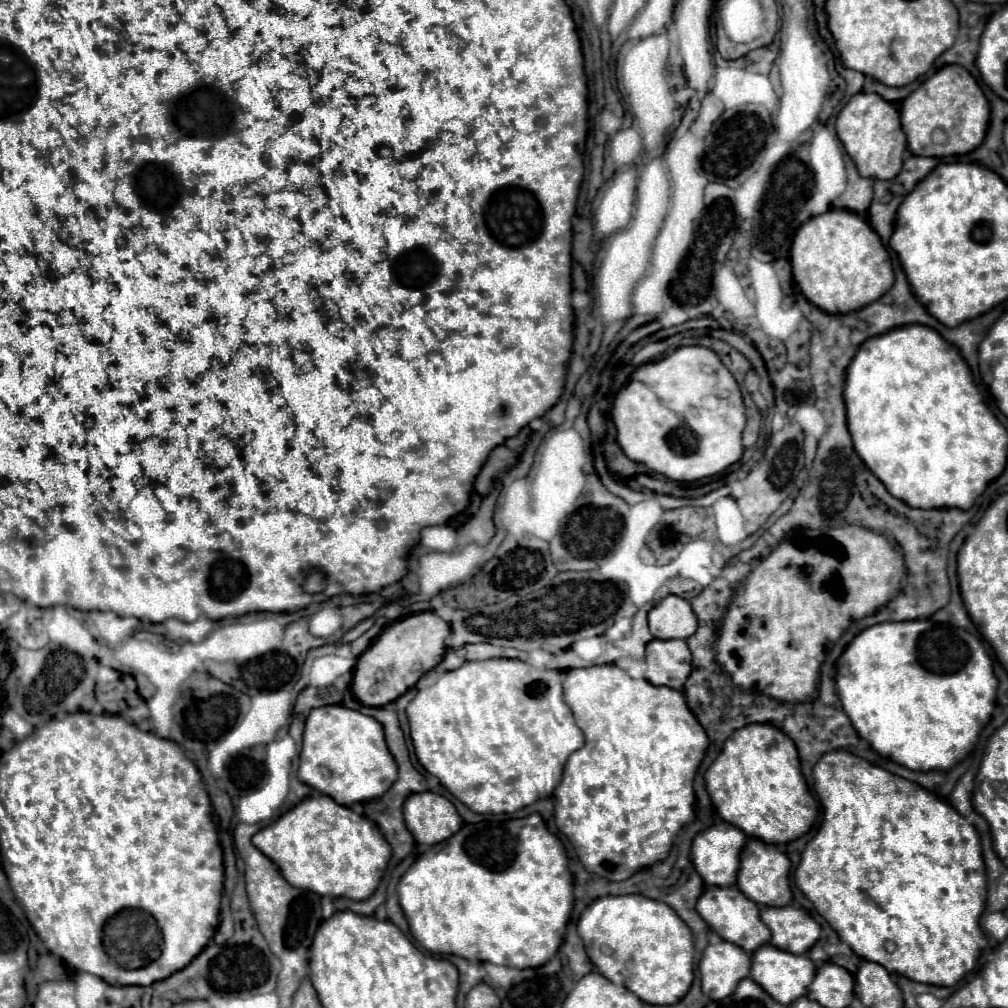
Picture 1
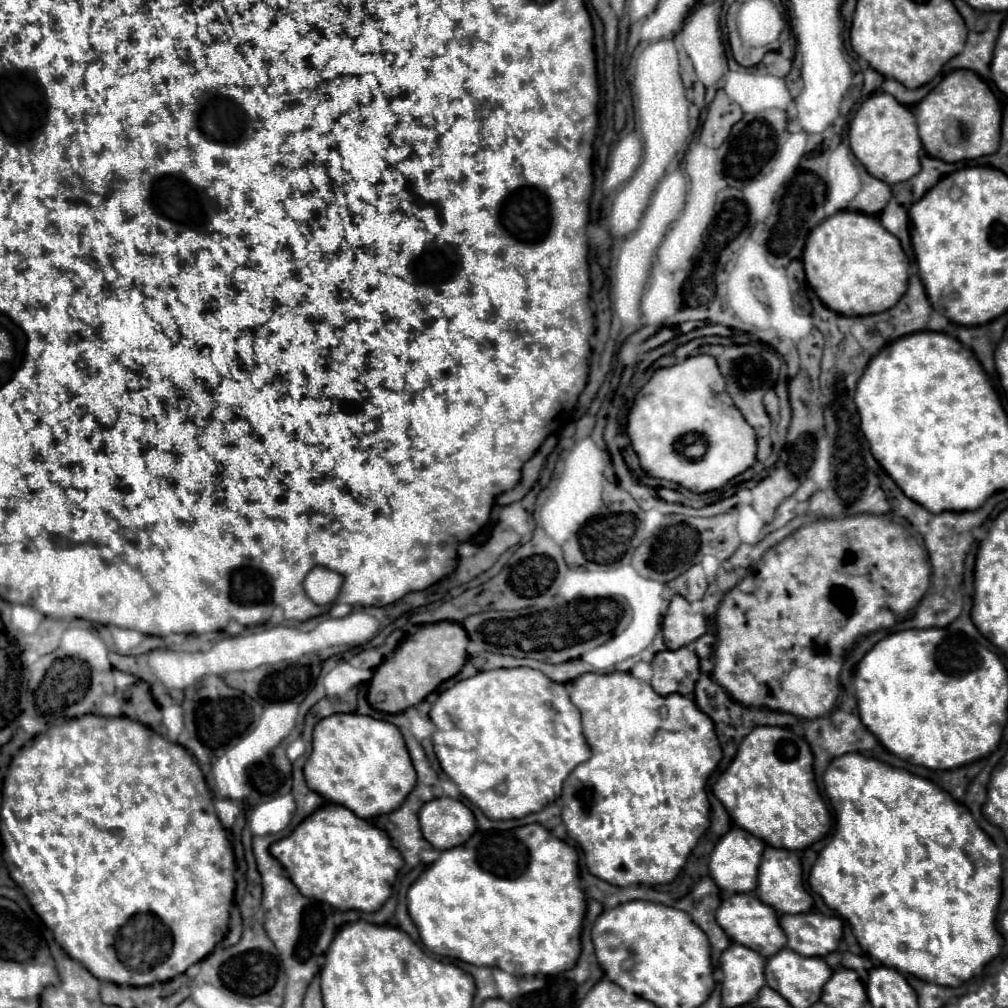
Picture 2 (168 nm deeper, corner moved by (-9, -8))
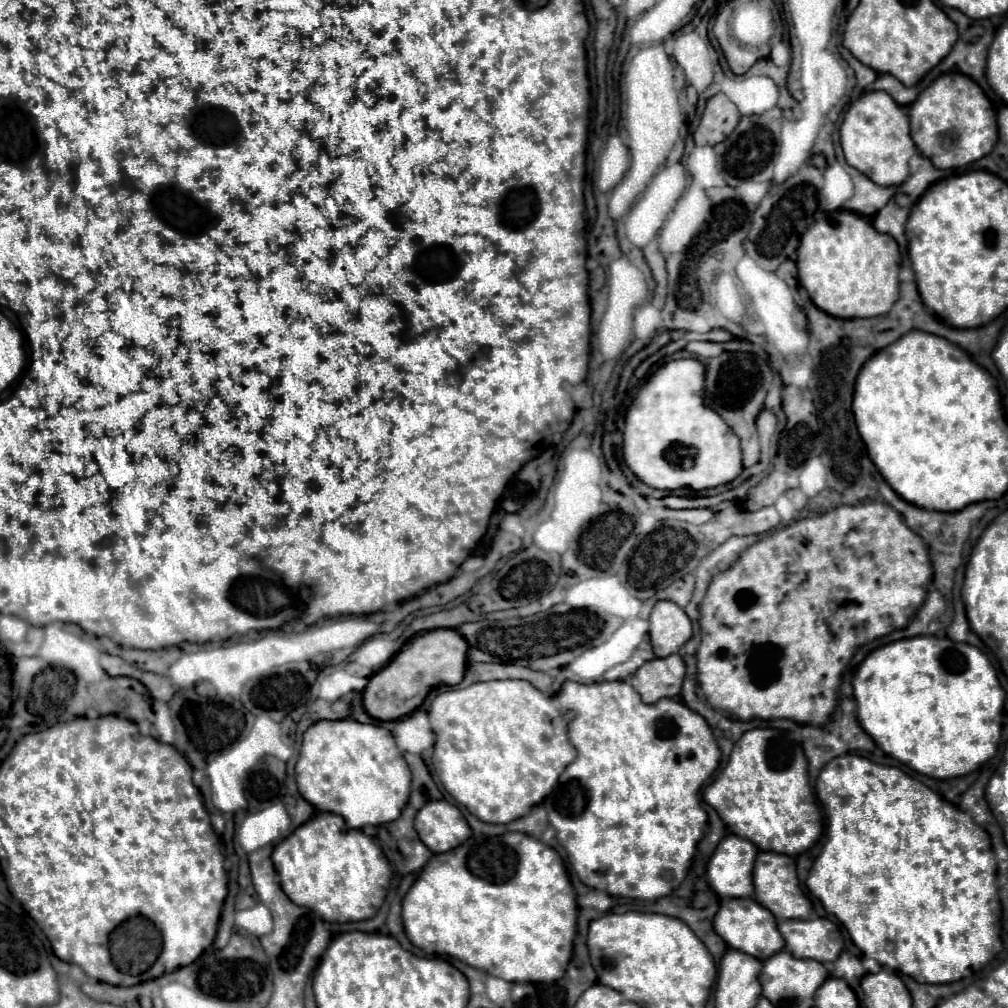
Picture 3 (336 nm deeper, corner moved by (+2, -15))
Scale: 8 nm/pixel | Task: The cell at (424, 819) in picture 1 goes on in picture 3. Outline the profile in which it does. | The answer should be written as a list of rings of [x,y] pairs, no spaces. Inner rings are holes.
[[[446,800],[428,802],[420,808],[414,818],[414,828],[434,854],[460,846],[472,834],[462,812]]]

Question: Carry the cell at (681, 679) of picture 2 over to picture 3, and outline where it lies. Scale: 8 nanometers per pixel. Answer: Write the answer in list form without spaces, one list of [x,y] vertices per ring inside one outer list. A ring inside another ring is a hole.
[[[678,654],[654,658],[650,662],[644,662],[636,670],[636,674],[632,676],[632,686],[646,704],[654,704],[660,698],[680,696],[684,672],[684,660]]]

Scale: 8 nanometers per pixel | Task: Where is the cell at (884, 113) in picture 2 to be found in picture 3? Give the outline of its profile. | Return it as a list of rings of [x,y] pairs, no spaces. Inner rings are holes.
[[[866,92],[848,108],[840,126],[840,144],[846,162],[880,186],[902,184],[908,178],[908,160],[916,154],[908,116],[886,92]]]

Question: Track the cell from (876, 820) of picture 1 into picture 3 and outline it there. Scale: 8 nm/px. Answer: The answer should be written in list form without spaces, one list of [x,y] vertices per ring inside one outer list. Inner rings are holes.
[[[856,754],[838,756],[822,768],[816,780],[816,796],[822,804],[824,818],[826,818],[826,844],[820,856],[814,860],[814,866],[806,878],[806,888],[810,890],[810,894],[814,894],[822,902],[826,912],[834,914],[842,922],[852,942],[864,952],[866,958],[874,958],[880,966],[906,974],[920,984],[948,984],[948,982],[958,982],[982,970],[1002,950],[1002,940],[1000,940],[1002,912],[1000,912],[1000,902],[996,892],[996,858],[990,848],[988,834],[984,832],[984,836],[980,836],[982,830],[976,824],[972,824],[972,816],[968,812],[958,810],[956,806],[940,798],[934,790],[930,790],[916,778],[910,778],[900,768],[880,766]]]

